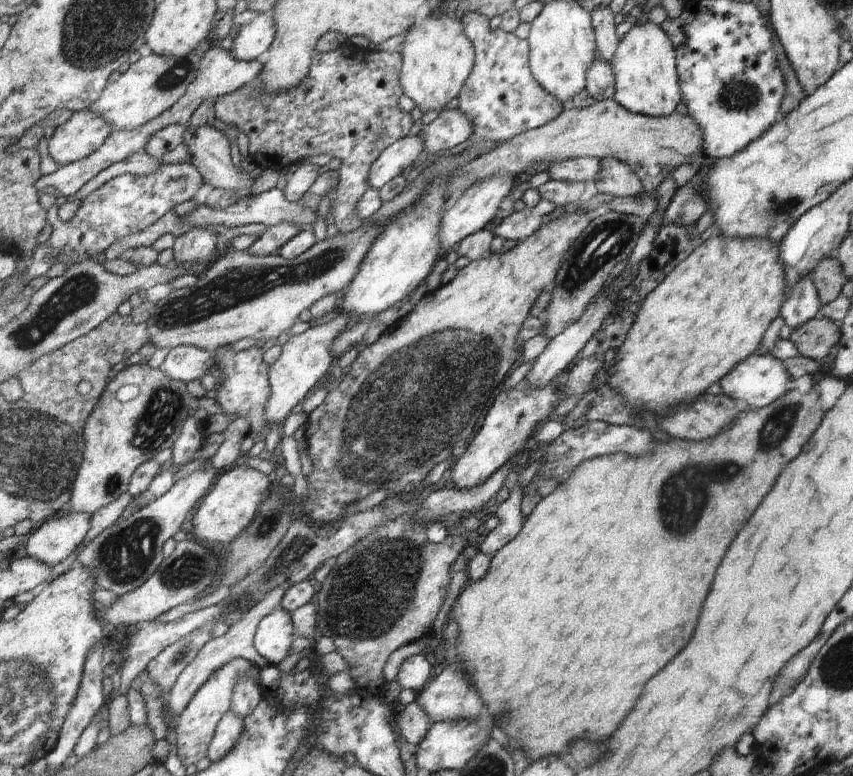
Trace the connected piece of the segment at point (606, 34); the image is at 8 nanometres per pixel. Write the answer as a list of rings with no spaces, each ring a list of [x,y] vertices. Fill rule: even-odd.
[[[598,5],[590,13],[592,14],[592,25],[596,31],[599,55],[612,64],[617,47],[622,39],[617,34],[615,14],[611,12],[608,6],[602,7]]]

